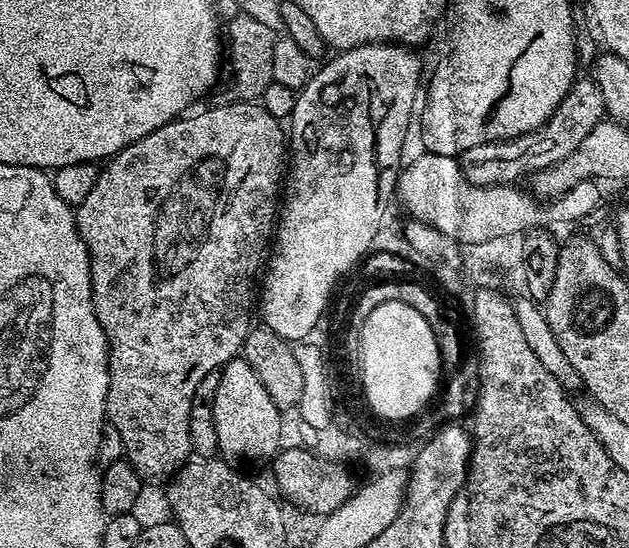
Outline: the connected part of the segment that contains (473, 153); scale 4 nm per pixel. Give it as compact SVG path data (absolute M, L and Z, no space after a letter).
M577 79L572 90L562 99L556 113L542 127L529 133L520 133L508 141L491 141L478 147L470 147L460 154L458 160L465 179L472 185L509 185L519 182L519 177L542 171L562 159L566 159L594 131L599 121L605 120L602 91L598 91L595 80Z

